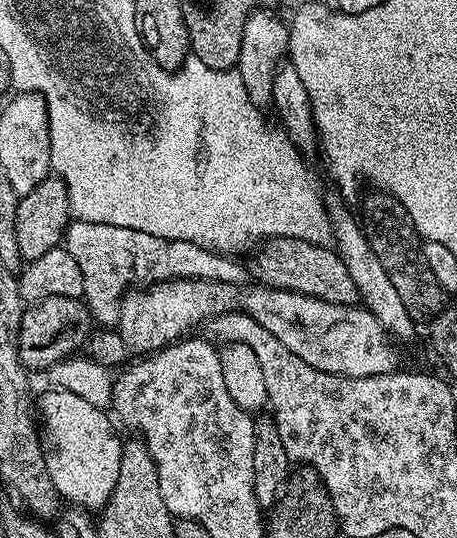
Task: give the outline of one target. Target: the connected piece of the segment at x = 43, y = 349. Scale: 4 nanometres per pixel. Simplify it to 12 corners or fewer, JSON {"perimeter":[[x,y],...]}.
{"perimeter":[[82,299],[27,306],[18,357],[49,369],[91,338]]}

